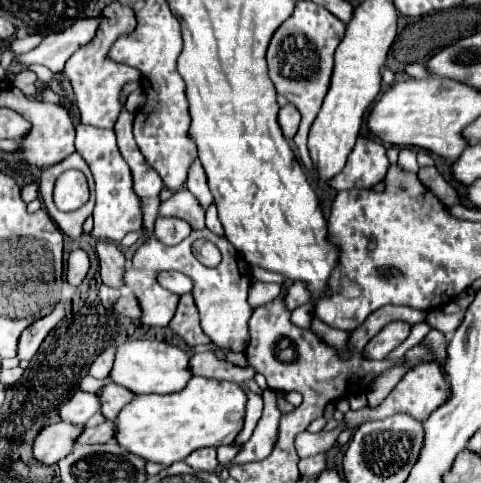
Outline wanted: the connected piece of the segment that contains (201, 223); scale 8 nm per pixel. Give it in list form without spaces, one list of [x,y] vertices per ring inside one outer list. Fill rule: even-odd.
[[[179,189],[171,199],[161,201],[157,215],[183,219],[191,225],[191,229],[205,229],[205,213],[187,189]]]

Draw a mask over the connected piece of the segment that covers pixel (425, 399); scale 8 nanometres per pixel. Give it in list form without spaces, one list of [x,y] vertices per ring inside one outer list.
[[[419,363],[415,365],[413,369],[409,369],[403,379],[393,387],[393,391],[385,397],[385,401],[373,409],[373,411],[367,411],[369,407],[361,409],[361,411],[347,411],[347,413],[357,413],[357,415],[345,415],[345,421],[347,425],[345,427],[357,427],[365,421],[373,421],[373,419],[385,419],[385,417],[391,417],[395,413],[407,413],[415,419],[421,419],[425,421],[437,407],[441,407],[447,399],[449,399],[451,391],[449,391],[449,383],[445,379],[445,375],[441,373],[441,367],[437,363]]]

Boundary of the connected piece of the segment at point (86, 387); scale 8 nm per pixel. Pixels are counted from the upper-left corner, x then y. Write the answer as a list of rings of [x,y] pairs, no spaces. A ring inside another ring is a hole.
[[[83,377],[81,379],[81,385],[79,385],[79,391],[87,391],[87,393],[95,393],[97,391],[97,387],[101,387],[101,385],[105,385],[105,383],[109,383],[109,377],[107,379],[103,379],[103,381],[99,381],[99,379],[93,379],[93,377]]]

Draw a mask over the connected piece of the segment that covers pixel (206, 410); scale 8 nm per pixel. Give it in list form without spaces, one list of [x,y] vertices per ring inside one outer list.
[[[191,377],[183,391],[133,397],[115,419],[115,441],[129,453],[167,467],[183,461],[195,449],[233,443],[243,427],[245,401],[247,395],[237,383]]]

